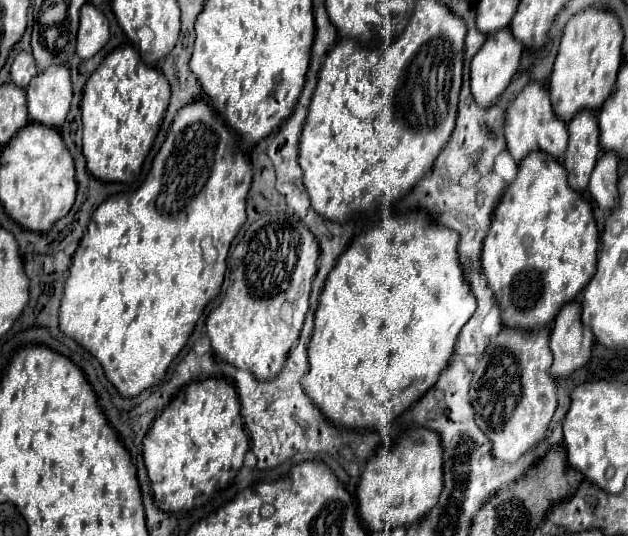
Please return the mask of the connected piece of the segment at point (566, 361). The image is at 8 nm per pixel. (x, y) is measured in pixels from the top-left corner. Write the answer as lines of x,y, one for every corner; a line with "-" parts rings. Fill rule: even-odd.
579,302
565,304
559,310
551,330
551,352
555,358
551,374
555,378
565,378
587,364
594,343
592,331
581,322

